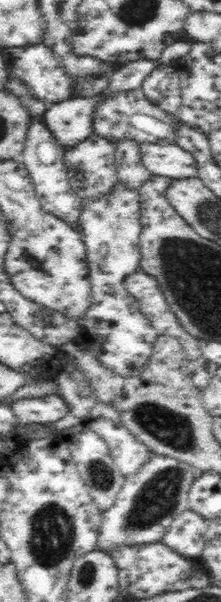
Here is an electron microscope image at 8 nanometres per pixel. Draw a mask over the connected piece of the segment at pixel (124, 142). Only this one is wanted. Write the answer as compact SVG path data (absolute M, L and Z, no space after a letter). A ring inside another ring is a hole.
M120 139L114 144L118 180L126 187L137 190L151 177L150 171L141 162L140 142L133 139Z

